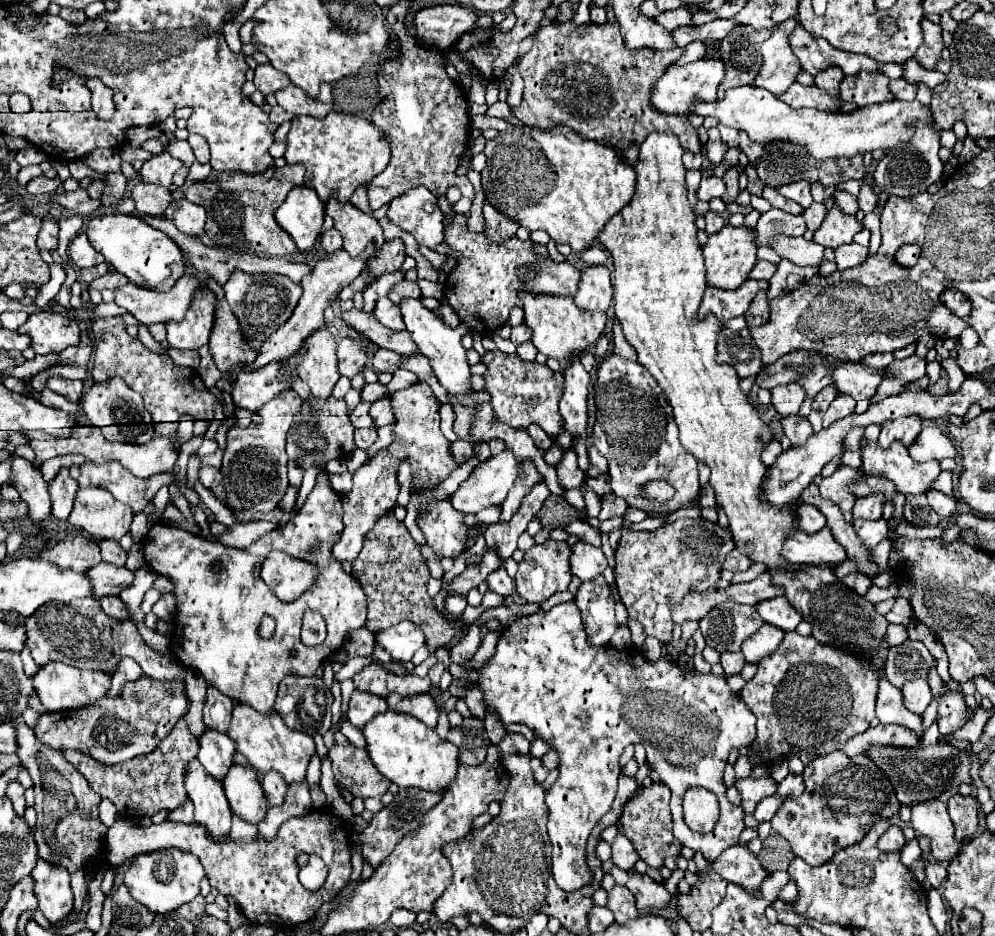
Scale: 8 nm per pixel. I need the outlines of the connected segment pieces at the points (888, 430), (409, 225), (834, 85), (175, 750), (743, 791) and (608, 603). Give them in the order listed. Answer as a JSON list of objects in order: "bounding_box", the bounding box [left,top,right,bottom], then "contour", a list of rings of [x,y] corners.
[{"bounding_box":[878,416,922,448],"contour":[[[904,416],[896,420],[888,420],[882,424],[882,432],[878,438],[878,444],[882,448],[888,448],[894,440],[900,440],[904,446],[910,446],[916,440],[916,434],[922,430],[920,416]]]},{"bounding_box":[386,186,444,248],"contour":[[[424,186],[396,196],[390,202],[386,216],[390,222],[410,232],[422,246],[436,248],[440,242],[444,242],[442,212],[436,204],[436,196]]]},{"bounding_box":[814,66,844,96],"contour":[[[830,66],[830,68],[822,70],[820,74],[816,74],[814,84],[816,84],[820,90],[828,92],[830,96],[838,96],[838,86],[840,86],[842,78],[844,78],[842,70],[840,70],[838,66]]]},{"bounding_box":[62,720,198,820],"contour":[[[180,720],[176,728],[168,734],[168,738],[164,738],[152,754],[132,758],[128,762],[122,762],[120,766],[100,766],[98,762],[92,762],[92,758],[76,750],[64,750],[62,754],[88,780],[90,788],[96,794],[112,800],[120,818],[130,820],[130,818],[152,816],[162,808],[174,810],[176,806],[186,802],[184,766],[188,764],[188,760],[196,758],[196,746],[198,746],[196,736],[192,736],[186,722]]]},{"bounding_box":[736,778,778,814],"contour":[[[742,778],[736,782],[736,788],[742,796],[742,808],[746,814],[754,814],[756,804],[766,798],[772,796],[778,788],[778,784],[774,782],[774,778]]]},{"bounding_box":[574,576,618,646],"contour":[[[604,576],[582,582],[574,596],[574,602],[582,612],[582,622],[590,644],[594,646],[608,644],[618,628],[618,622],[614,618],[616,600]]]}]

